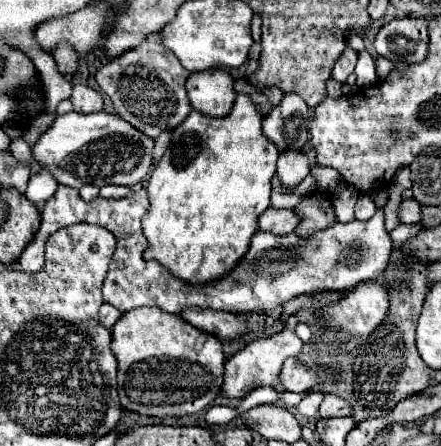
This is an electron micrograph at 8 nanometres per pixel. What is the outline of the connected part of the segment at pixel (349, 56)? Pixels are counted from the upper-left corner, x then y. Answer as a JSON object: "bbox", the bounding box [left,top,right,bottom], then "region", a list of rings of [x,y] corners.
{"bbox":[332,47,358,83],"region":[[[348,47],[348,49],[338,57],[338,61],[336,61],[334,69],[332,69],[332,77],[334,77],[336,81],[340,81],[340,83],[346,83],[346,77],[354,71],[356,61],[358,61],[358,53],[356,53],[352,47]]]}

